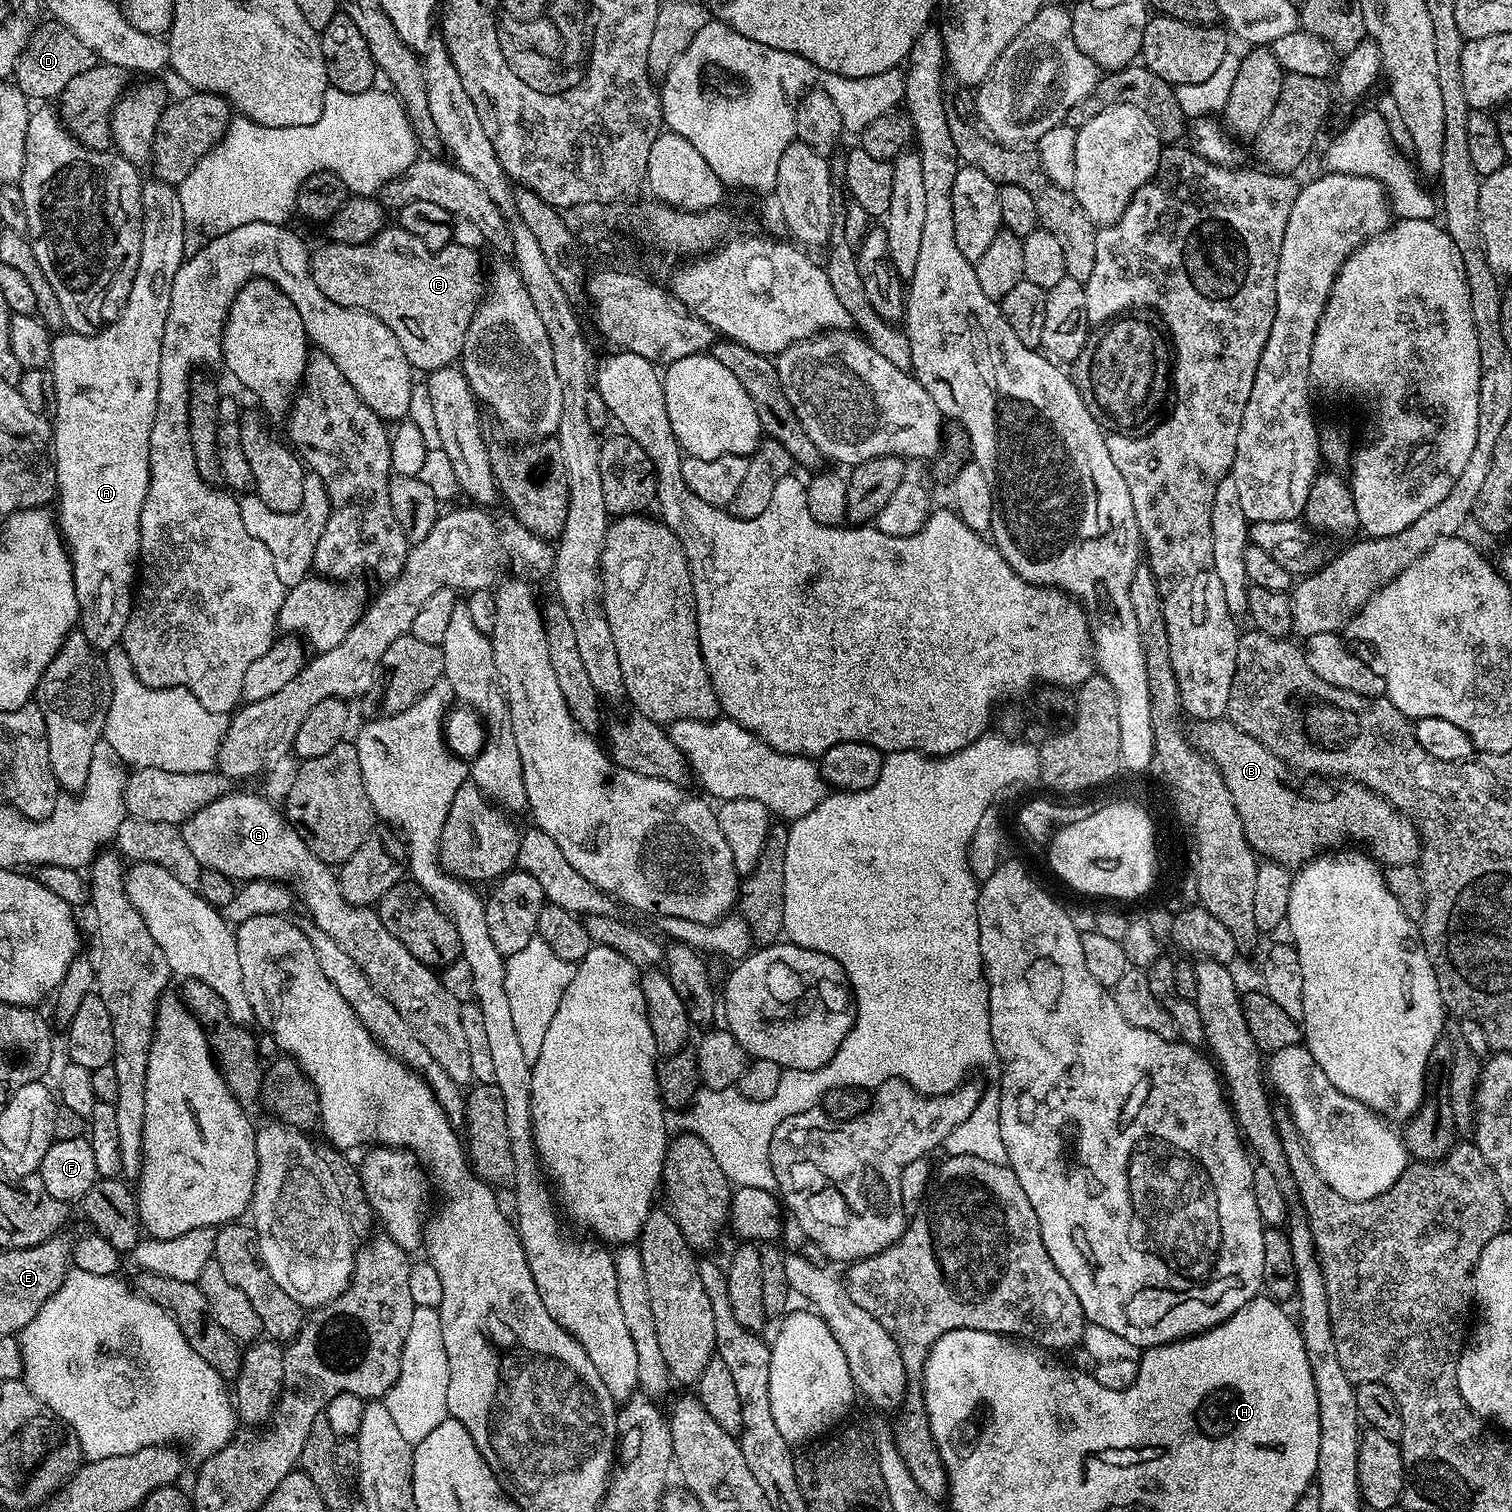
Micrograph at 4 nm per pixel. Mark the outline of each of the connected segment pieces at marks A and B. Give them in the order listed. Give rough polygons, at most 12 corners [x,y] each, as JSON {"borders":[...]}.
{"borders":[[[145,179],[124,309],[52,337],[51,455],[78,630],[124,639],[162,330],[186,259]],[[1227,718],[1197,720],[1261,857],[1299,870],[1353,836],[1381,865],[1418,830],[1374,789],[1304,778]]]}

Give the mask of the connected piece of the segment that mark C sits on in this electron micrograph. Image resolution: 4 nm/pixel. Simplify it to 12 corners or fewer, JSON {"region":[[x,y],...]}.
{"region":[[385,227],[311,253],[427,374],[455,365],[486,292],[480,256]]}

